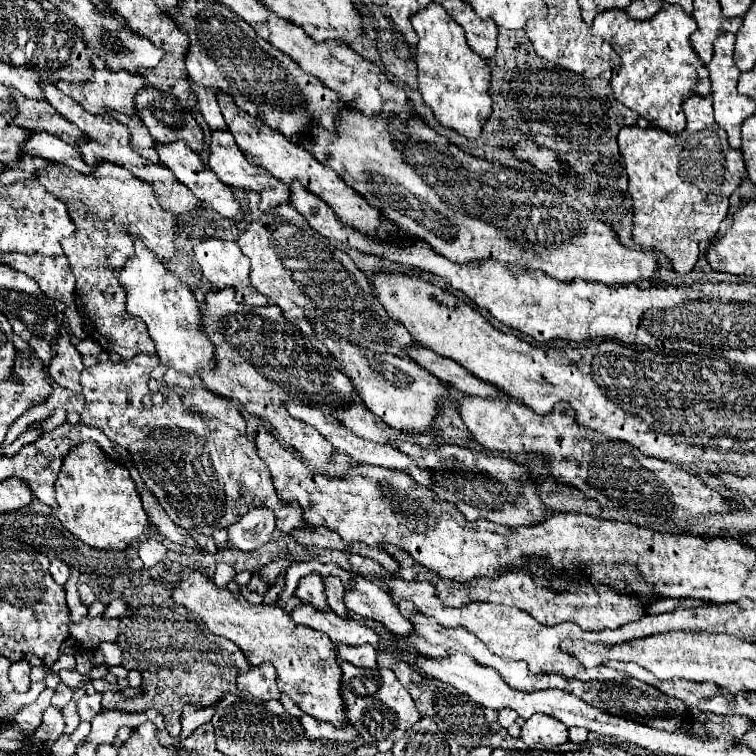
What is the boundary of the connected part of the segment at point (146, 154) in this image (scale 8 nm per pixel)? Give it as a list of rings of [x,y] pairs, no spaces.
[[[113,112],[111,114],[115,120],[121,120],[121,124],[127,124],[129,126],[129,132],[131,132],[131,148],[141,154],[143,158],[151,160],[151,162],[159,162],[159,156],[153,148],[153,138],[149,136],[149,130],[145,130],[145,126],[141,126],[141,122],[137,122],[137,116],[125,116],[125,114],[117,114]]]

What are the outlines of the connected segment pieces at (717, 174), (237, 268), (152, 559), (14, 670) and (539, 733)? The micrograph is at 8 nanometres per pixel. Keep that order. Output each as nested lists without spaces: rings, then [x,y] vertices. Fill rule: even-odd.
[[[691,96],[683,104],[687,126],[681,134],[667,134],[657,128],[621,128],[617,142],[629,176],[629,196],[633,200],[633,242],[641,248],[663,252],[677,274],[689,274],[699,258],[699,246],[713,240],[719,224],[727,216],[729,196],[741,184],[745,162],[741,150],[729,146],[725,132],[713,118],[711,96]]]
[[[211,238],[211,240],[203,240],[193,248],[197,262],[201,266],[203,276],[211,282],[211,286],[215,290],[221,290],[225,286],[231,286],[235,290],[235,296],[239,302],[249,304],[249,306],[263,306],[269,300],[265,300],[263,294],[255,292],[251,280],[249,280],[249,258],[245,258],[237,246],[237,242],[227,242],[227,240],[219,240],[219,238]]]
[[[149,538],[139,544],[139,558],[147,568],[155,566],[165,554],[167,554],[167,546],[157,538]]]
[[[19,660],[19,662],[13,662],[13,664],[11,664],[9,680],[11,680],[11,684],[15,686],[17,692],[29,690],[31,686],[30,672],[31,665],[27,660]]]
[[[533,714],[521,726],[519,738],[529,748],[553,748],[553,746],[561,746],[569,740],[567,726],[545,714]]]

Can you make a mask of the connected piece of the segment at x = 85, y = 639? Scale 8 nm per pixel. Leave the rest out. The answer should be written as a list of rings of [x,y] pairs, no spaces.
[[[87,616],[79,622],[73,624],[71,622],[71,636],[75,636],[79,640],[79,646],[83,648],[95,648],[101,642],[115,642],[117,634],[119,634],[119,620],[105,620],[101,616],[89,620]]]

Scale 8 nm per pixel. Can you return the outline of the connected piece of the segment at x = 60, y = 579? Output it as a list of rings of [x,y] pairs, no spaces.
[[[51,560],[51,576],[57,584],[63,586],[69,580],[69,566],[65,566],[61,560]]]

